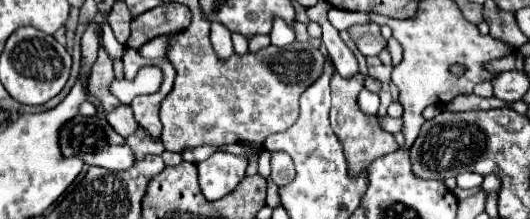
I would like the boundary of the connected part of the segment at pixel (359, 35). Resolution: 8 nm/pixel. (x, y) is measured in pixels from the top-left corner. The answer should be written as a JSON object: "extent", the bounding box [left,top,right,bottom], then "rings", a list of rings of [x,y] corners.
{"extent":[348,25,386,55],"rings":[[[356,25],[348,29],[356,47],[362,51],[362,55],[378,55],[386,47],[386,39],[380,35],[380,25]]]}

